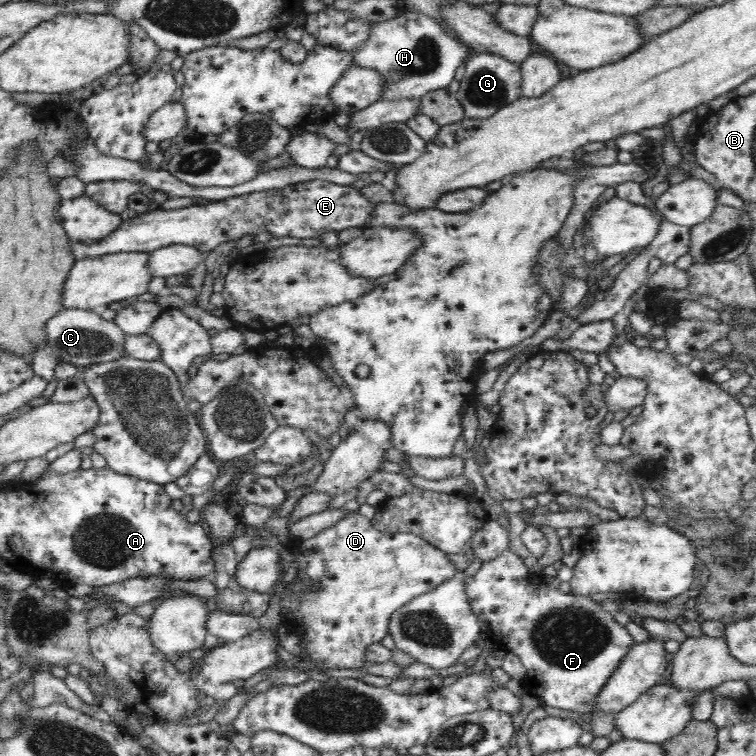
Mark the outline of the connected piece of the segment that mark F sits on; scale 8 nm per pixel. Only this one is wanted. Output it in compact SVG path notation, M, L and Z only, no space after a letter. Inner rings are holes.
M509 548L498 559L482 565L475 576L464 578L464 585L474 614L490 625L496 646L516 654L525 666L527 672L522 683L526 691L548 706L592 714L598 693L635 644L626 626L618 624L614 614L603 610L600 603L590 597L562 593L560 589L537 582L523 560Z

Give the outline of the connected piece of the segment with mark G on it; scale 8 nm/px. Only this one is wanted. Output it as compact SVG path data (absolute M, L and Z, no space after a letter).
M476 53L468 59L465 68L464 77L459 81L459 90L453 97L461 103L466 118L474 120L490 118L501 107L520 98L520 90L522 90L521 65L512 63L499 55Z

